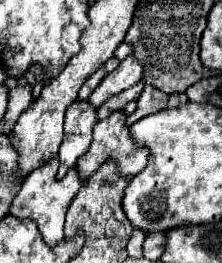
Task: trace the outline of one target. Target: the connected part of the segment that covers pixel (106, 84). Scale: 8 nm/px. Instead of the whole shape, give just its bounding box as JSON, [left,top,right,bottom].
[90,54,144,108]

